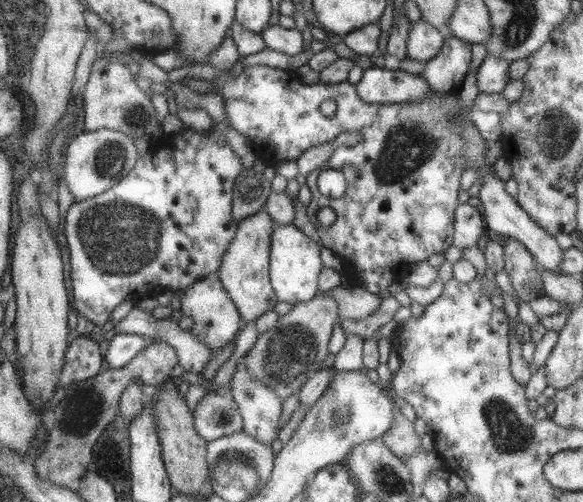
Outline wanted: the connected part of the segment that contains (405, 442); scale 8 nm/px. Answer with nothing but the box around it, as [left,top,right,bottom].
[381,407,420,463]

